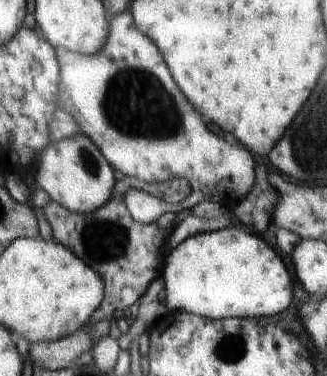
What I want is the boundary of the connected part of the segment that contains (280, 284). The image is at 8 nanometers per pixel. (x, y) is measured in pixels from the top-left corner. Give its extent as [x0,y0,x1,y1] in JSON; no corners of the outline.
[161,226,295,320]

